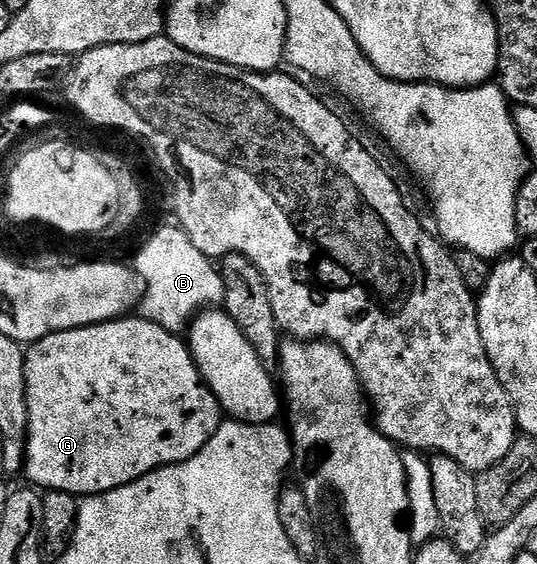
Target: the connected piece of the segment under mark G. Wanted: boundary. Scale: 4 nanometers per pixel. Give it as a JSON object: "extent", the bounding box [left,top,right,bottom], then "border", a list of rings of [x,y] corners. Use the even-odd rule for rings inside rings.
{"extent":[24,317,223,497],"border":[[[122,317],[110,319],[108,323],[96,323],[94,327],[76,327],[70,331],[51,333],[38,343],[28,344],[25,357],[25,400],[29,414],[29,442],[25,444],[24,478],[29,478],[34,488],[45,491],[62,491],[68,495],[84,497],[86,495],[102,495],[111,489],[119,489],[136,479],[142,479],[147,473],[157,471],[161,467],[169,467],[173,463],[182,463],[217,432],[217,427],[223,421],[221,404],[209,392],[209,388],[197,372],[193,354],[189,352],[186,340],[180,334],[173,334],[157,323],[142,317]]]}

